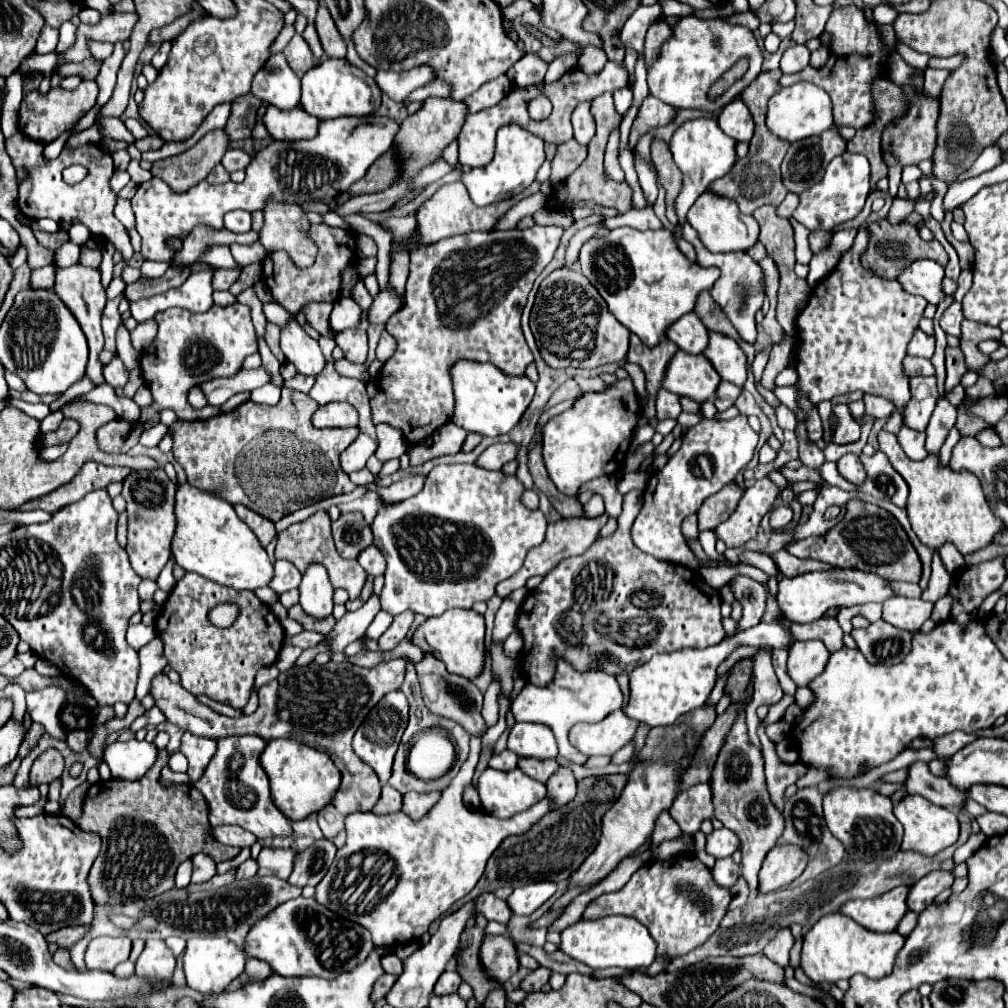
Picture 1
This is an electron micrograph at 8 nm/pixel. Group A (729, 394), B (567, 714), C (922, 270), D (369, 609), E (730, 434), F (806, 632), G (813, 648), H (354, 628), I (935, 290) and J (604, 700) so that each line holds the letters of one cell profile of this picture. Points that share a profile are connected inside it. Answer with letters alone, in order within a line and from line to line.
A
B J
C I
D H
E
F
G

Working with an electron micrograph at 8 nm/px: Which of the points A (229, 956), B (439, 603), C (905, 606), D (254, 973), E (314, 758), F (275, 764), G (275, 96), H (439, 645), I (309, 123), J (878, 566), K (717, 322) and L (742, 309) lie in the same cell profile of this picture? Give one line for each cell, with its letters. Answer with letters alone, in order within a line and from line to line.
A
B
C
D
E F
G
H
I
J
K
L

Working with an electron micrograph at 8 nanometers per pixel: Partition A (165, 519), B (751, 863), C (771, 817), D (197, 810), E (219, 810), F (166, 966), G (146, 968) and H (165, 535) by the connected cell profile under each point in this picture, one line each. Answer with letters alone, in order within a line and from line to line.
A H
B C
D
E
F G

